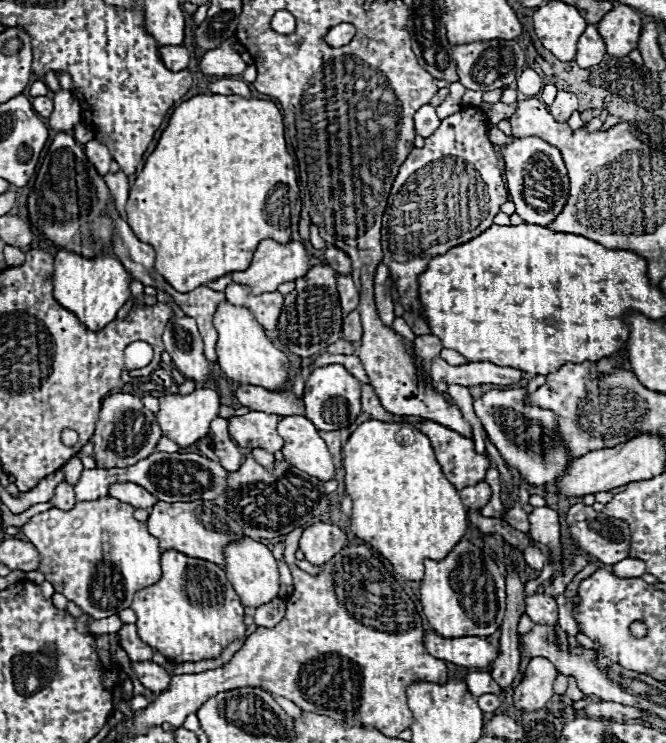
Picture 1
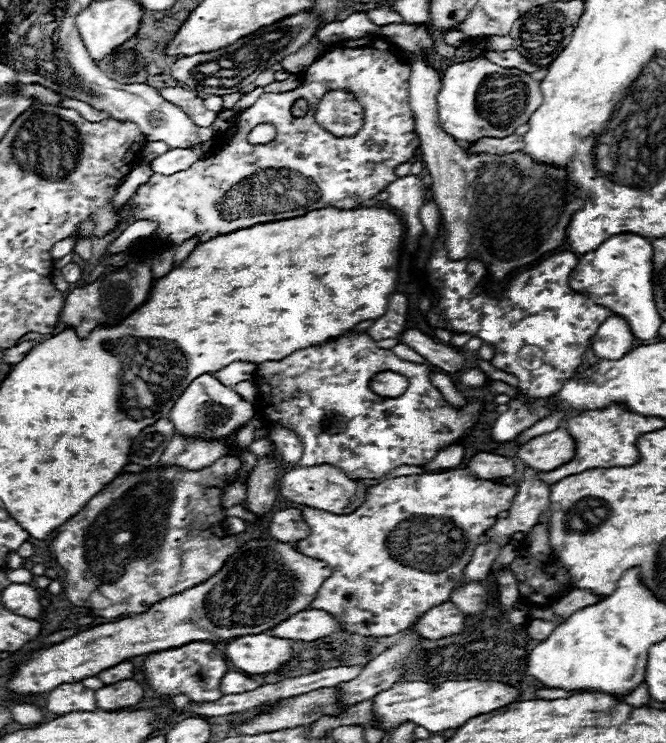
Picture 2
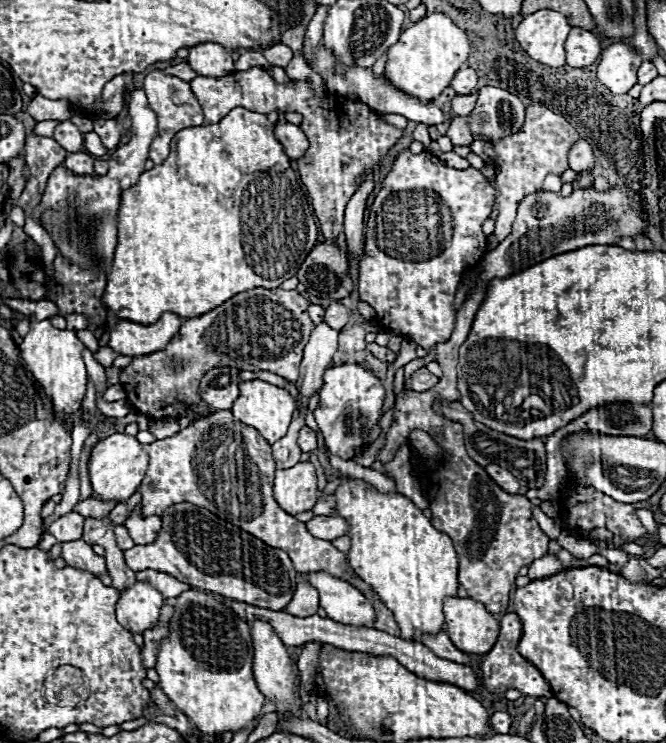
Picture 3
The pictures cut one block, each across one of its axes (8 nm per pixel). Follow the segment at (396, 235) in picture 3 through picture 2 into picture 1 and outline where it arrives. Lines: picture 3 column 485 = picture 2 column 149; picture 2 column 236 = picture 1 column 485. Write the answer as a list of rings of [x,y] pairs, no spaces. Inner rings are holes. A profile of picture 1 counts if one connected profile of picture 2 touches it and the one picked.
[[[464,106],[460,112],[442,120],[440,128],[426,138],[424,148],[414,148],[406,162],[400,166],[392,192],[388,196],[388,208],[382,220],[382,248],[384,264],[390,266],[390,272],[398,284],[400,302],[406,310],[416,310],[422,314],[418,298],[418,276],[428,268],[430,258],[444,254],[452,246],[472,240],[476,234],[492,226],[494,216],[500,212],[500,206],[508,200],[506,186],[498,168],[498,148],[488,140],[490,124],[484,112],[478,106]],[[460,158],[476,168],[476,172],[460,172]]]

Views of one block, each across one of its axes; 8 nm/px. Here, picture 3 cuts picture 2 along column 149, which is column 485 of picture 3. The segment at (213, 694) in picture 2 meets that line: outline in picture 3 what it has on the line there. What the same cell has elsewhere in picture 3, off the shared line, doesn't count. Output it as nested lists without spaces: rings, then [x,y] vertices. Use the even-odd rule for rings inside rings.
[[[512,612],[504,614],[504,618],[500,622],[500,636],[498,636],[496,646],[482,658],[482,682],[490,692],[496,692],[496,694],[504,694],[508,688],[516,688],[526,696],[552,698],[554,694],[552,694],[548,682],[544,680],[544,676],[536,670],[536,666],[532,666],[526,658],[522,658],[518,654],[516,646],[520,642],[520,634],[522,634],[520,618],[516,618],[516,614],[512,614]]]

